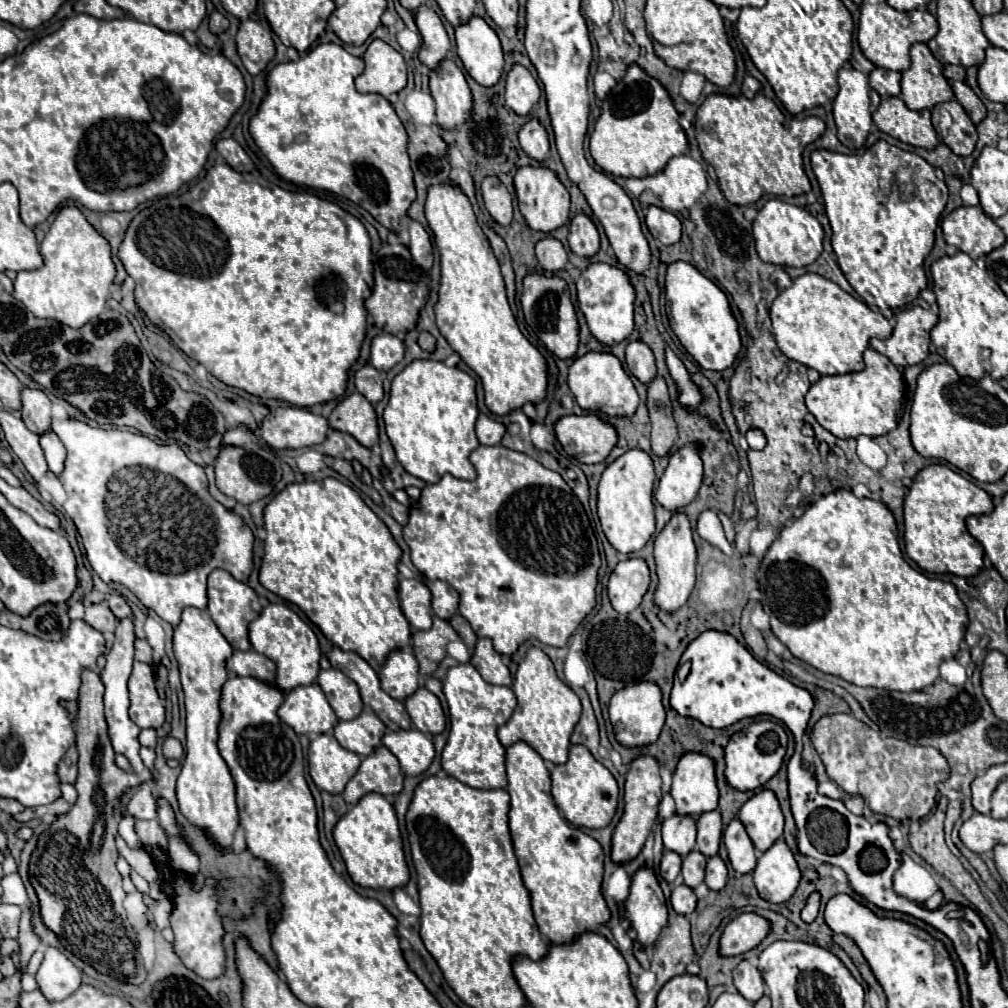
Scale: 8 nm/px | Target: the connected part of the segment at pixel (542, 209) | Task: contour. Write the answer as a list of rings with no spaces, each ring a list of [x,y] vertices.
[[[522,167],[518,169],[514,177],[514,187],[516,187],[516,197],[518,197],[518,209],[530,229],[540,231],[540,233],[552,233],[554,229],[568,223],[570,195],[566,187],[558,181],[556,173],[552,173],[546,167]]]

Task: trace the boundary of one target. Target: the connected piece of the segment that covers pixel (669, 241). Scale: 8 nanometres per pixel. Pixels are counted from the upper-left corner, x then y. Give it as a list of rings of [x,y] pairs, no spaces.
[[[650,207],[646,213],[646,227],[654,239],[664,245],[674,245],[680,241],[682,223],[674,213],[668,213],[660,207]]]

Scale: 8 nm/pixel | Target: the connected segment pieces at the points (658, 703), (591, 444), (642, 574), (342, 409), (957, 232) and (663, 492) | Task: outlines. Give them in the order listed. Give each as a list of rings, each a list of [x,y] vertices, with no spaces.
[[[650,683],[630,685],[614,693],[614,697],[610,699],[608,713],[610,713],[610,723],[614,727],[616,741],[624,747],[646,747],[654,743],[662,731],[664,717],[666,717],[662,707],[662,693],[656,685]]]
[[[568,415],[554,423],[556,439],[564,451],[580,463],[600,463],[616,445],[616,431],[612,425],[596,415]]]
[[[626,559],[616,565],[608,581],[608,599],[618,613],[634,611],[650,585],[650,571],[644,559]]]
[[[358,391],[348,395],[328,417],[330,427],[352,435],[360,445],[372,447],[378,443],[378,423],[372,405]]]
[[[958,207],[942,219],[942,231],[948,245],[968,253],[972,259],[988,255],[1004,245],[1002,229],[980,207]]]
[[[686,445],[670,457],[670,463],[656,489],[656,501],[676,513],[694,501],[702,483],[702,461],[694,445]]]

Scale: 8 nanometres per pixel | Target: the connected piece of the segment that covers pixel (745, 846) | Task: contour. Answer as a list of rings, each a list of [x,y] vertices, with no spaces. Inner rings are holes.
[[[734,819],[726,827],[724,845],[726,845],[726,851],[728,851],[730,865],[736,873],[746,875],[746,873],[754,871],[754,867],[756,867],[756,849],[754,849],[746,829],[742,829],[742,823],[738,819]]]

